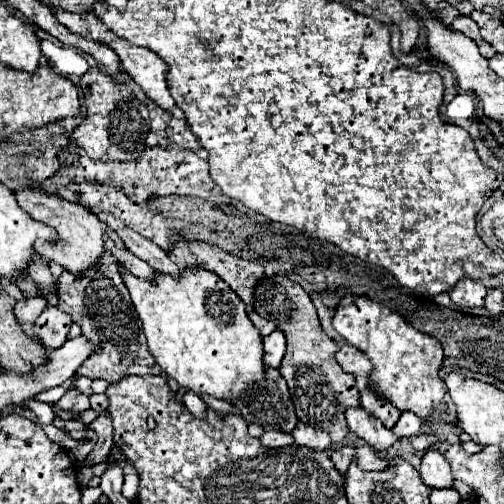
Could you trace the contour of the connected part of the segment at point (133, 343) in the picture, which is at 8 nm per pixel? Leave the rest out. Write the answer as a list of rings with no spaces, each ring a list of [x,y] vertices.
[[[105,251],[95,265],[87,267],[79,275],[73,275],[71,271],[65,269],[59,277],[57,289],[59,289],[61,311],[69,313],[71,319],[81,325],[83,335],[97,345],[97,351],[89,359],[85,359],[85,363],[77,369],[77,375],[85,375],[91,379],[105,379],[107,383],[117,383],[125,375],[161,373],[157,361],[153,361],[153,355],[149,353],[137,311],[121,279],[119,263],[109,251]]]

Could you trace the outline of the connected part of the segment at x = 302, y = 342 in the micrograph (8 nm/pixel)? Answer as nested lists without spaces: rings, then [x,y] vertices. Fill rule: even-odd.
[[[273,275],[273,279],[261,279],[255,285],[253,303],[259,315],[273,315],[277,327],[287,337],[287,353],[279,371],[289,385],[299,421],[307,421],[317,429],[329,431],[331,441],[335,443],[343,441],[347,435],[345,409],[359,405],[359,391],[355,387],[355,377],[345,373],[335,361],[337,345],[323,331],[309,293],[285,275]]]

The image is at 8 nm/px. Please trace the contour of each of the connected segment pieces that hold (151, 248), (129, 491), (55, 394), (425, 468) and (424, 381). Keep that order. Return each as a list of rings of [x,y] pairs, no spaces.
[[[99,213],[99,217],[121,237],[121,241],[125,243],[125,247],[127,247],[129,251],[133,251],[137,257],[141,257],[143,261],[147,261],[155,271],[159,271],[159,273],[169,273],[169,275],[173,275],[173,277],[179,275],[177,265],[175,265],[175,263],[169,259],[169,255],[167,255],[161,247],[157,247],[153,241],[149,241],[149,239],[141,237],[139,233],[135,233],[133,229],[129,229],[129,227],[127,227],[119,217],[115,217],[115,215]]]
[[[131,463],[123,465],[123,475],[125,475],[125,485],[123,485],[123,495],[127,499],[135,499],[137,491],[139,491],[139,475],[137,469]]]
[[[59,385],[38,394],[36,400],[48,404],[54,404],[66,393],[66,391],[67,390],[64,386]]]
[[[429,449],[421,459],[421,481],[431,489],[451,489],[453,487],[453,475],[447,459],[435,451]]]
[[[345,295],[341,299],[333,317],[333,327],[349,345],[361,349],[371,359],[375,367],[369,379],[371,387],[387,397],[399,411],[413,411],[423,421],[427,421],[429,413],[435,409],[447,411],[443,399],[447,387],[437,375],[443,363],[443,349],[435,337],[417,331],[405,317],[389,307],[357,295]]]

